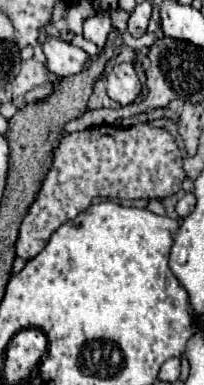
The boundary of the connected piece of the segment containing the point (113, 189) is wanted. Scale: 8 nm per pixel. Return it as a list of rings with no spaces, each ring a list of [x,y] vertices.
[[[136,124],[130,128],[96,126],[82,132],[64,134],[54,148],[54,160],[42,180],[40,192],[20,224],[16,254],[24,260],[34,258],[46,246],[52,232],[82,212],[78,210],[78,204],[74,206],[66,200],[92,200],[96,196],[120,200],[162,200],[176,194],[184,178],[182,152],[174,136],[164,128],[154,128],[148,124]]]

